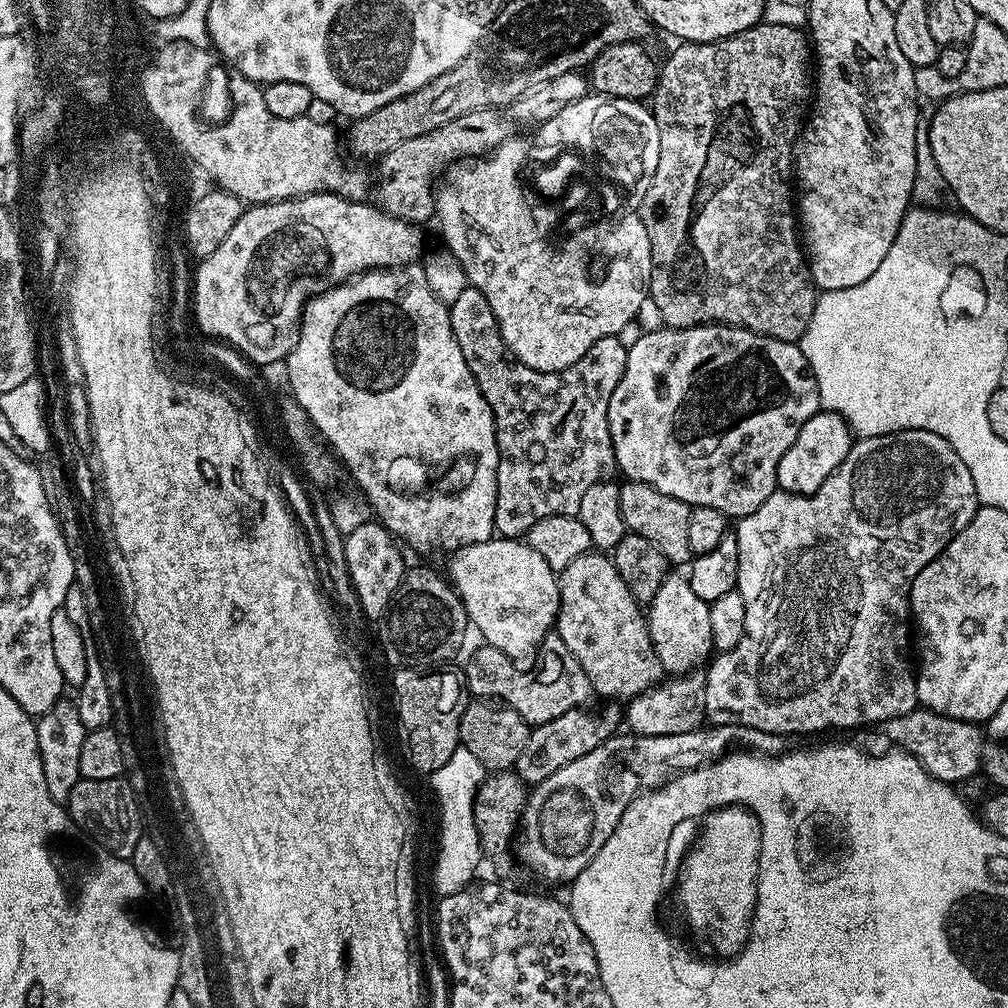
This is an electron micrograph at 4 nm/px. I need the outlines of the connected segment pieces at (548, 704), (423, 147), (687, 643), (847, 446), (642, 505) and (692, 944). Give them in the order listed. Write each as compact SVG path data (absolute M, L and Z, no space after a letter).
M554 630L544 635L544 640L540 643L538 649L538 659L535 664L536 669L533 672L523 672L520 669L523 667L517 666L510 657L502 654L502 650L491 646L480 646L480 649L469 658L468 665L463 665L462 671L467 691L471 695L472 692L476 695L473 697L495 698L501 705L513 708L530 726L550 722L550 718L558 718L562 714L566 714L566 710L571 708L585 707L589 703L587 700L593 699L592 683L586 674L586 670L582 670L578 658L574 658L574 654L570 654L566 642L562 642L562 638Z
M495 108L474 110L470 114L462 114L462 118L454 118L454 122L446 122L446 126L438 126L438 130L430 130L430 134L422 134L418 138L410 138L410 142L402 142L398 146L391 148L387 154L380 157L375 165L375 168L377 168L376 176L374 172L374 196L376 192L374 200L380 211L387 216L393 216L399 220L404 220L407 224L415 224L417 226L424 226L428 219L431 221L436 210L436 187L441 173L457 162L464 162L469 158L483 158L489 152L496 151L501 144L509 139L509 117L500 115L504 114L501 114Z
M669 574L662 582L662 586L658 586L658 594L654 594L652 603L647 605L646 619L652 645L665 673L691 672L699 669L713 655L708 605L709 601L698 598L698 594L694 594L687 575Z
M815 412L806 426L798 430L798 438L794 438L790 450L782 454L782 462L778 462L777 489L793 492L796 496L813 496L818 486L822 486L822 482L826 482L826 478L830 478L832 471L844 461L846 454L850 454L853 443L852 429L837 412Z
M628 480L620 484L620 505L625 529L631 535L646 538L668 559L669 565L687 565L693 559L690 550L690 514L692 508L678 498L670 498L670 494L662 494L662 490L654 490L654 486L643 484L637 480Z
M700 800L700 816L684 816L672 824L660 872L664 872L660 896L652 908L656 928L700 964L736 964L748 952L748 944L756 936L756 916L760 916L760 872L764 872L764 820L760 820L760 812L744 800Z

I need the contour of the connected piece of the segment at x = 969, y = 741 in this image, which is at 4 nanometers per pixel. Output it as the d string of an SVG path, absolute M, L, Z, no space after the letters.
M918 706L912 712L883 721L883 728L885 738L892 743L889 745L909 752L929 776L943 784L959 786L981 771L986 755L986 736L979 723L950 718Z

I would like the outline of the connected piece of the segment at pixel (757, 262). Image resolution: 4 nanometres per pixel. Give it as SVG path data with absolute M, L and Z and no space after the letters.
M759 23L752 28L747 28L744 32L739 32L733 36L727 36L724 40L715 40L714 42L706 42L705 44L689 44L680 42L675 45L677 48L668 56L668 61L662 64L658 72L656 81L656 91L650 97L650 107L652 109L652 117L656 119L658 126L658 138L660 139L660 149L658 150L658 166L653 168L652 176L649 178L644 190L643 196L639 197L638 215L642 226L646 226L646 234L650 238L650 250L652 251L652 280L648 284L650 299L658 306L658 310L662 313L665 325L670 328L693 328L699 324L731 324L734 328L745 328L751 332L757 332L763 336L769 336L775 340L791 340L799 342L804 336L804 331L808 329L810 318L814 314L814 306L818 289L812 283L812 276L808 273L808 262L806 259L805 249L802 247L801 237L798 235L798 216L794 211L794 149L798 137L801 135L802 129L806 124L806 117L810 112L810 101L814 96L814 76L810 69L814 64L814 56L810 51L810 40L801 29L794 26L778 26L777 24Z

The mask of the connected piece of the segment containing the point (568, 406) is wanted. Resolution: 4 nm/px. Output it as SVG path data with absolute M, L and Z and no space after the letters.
M470 286L462 290L448 313L454 338L458 338L458 346L462 349L462 358L466 358L466 366L470 366L470 374L474 374L496 423L496 532L504 538L520 538L542 518L576 516L582 506L582 494L586 494L590 486L607 481L611 477L608 475L617 471L608 407L626 370L628 348L622 346L619 335L598 338L598 342L568 368L560 372L539 372L510 355L494 318L494 310L490 310L490 302L486 302L476 288Z

